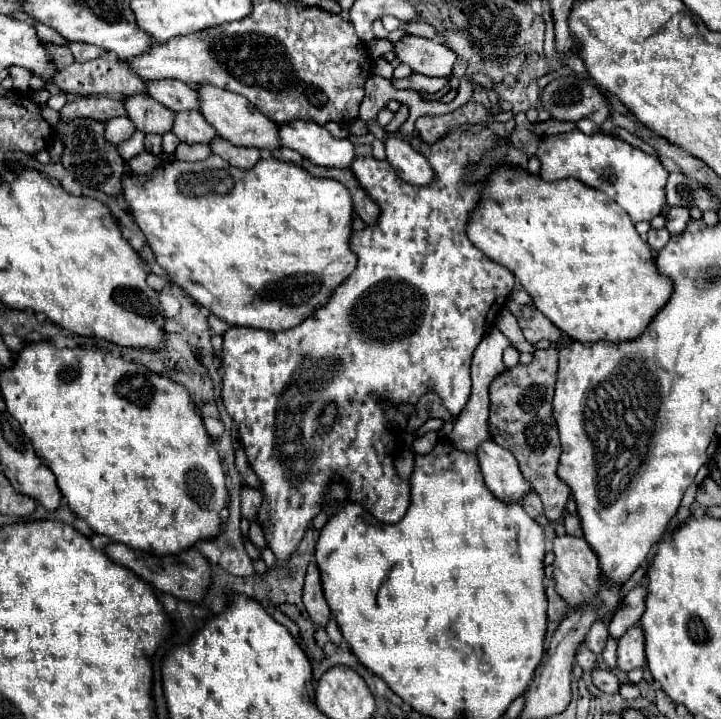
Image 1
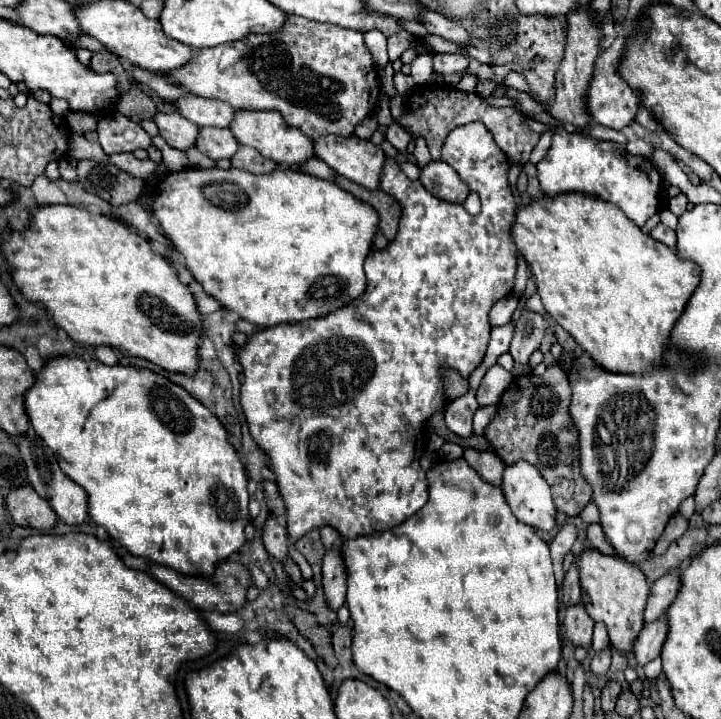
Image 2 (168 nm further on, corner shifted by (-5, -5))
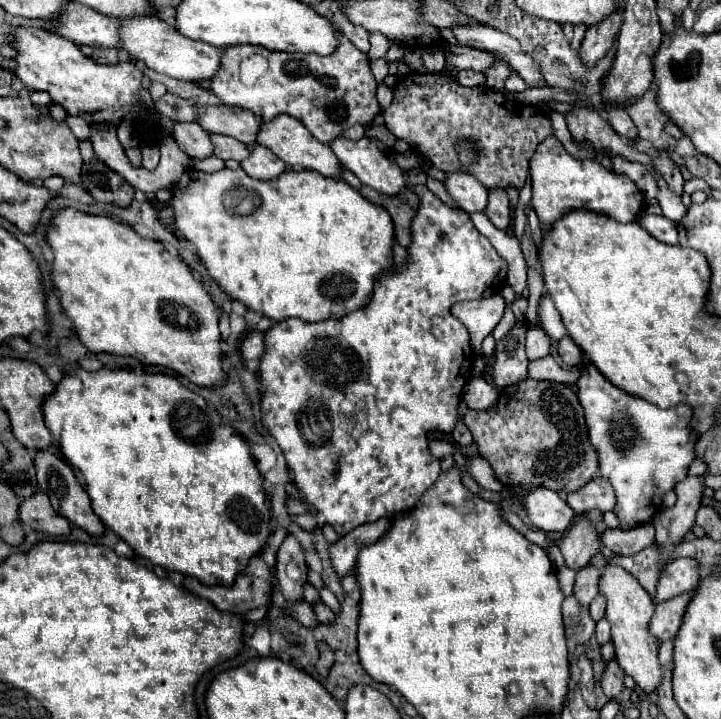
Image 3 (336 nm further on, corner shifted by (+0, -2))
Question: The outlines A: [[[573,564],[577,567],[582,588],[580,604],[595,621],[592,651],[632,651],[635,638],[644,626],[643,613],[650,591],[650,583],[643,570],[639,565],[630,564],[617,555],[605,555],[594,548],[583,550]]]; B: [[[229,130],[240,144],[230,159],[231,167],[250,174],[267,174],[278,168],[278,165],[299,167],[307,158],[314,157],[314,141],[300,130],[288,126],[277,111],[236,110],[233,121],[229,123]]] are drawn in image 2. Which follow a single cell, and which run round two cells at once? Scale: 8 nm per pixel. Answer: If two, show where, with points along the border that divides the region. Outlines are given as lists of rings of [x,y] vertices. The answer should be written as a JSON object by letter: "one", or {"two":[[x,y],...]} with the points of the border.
{"A":{"two":[[595,623],[600,621],[605,626],[612,649]]},"B":{"two":[[240,145],[252,146],[264,157],[269,157],[278,164]]}}

